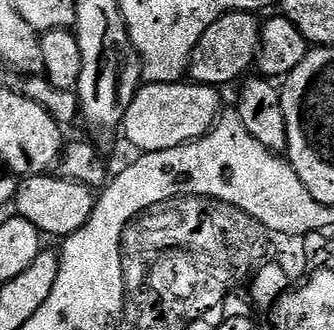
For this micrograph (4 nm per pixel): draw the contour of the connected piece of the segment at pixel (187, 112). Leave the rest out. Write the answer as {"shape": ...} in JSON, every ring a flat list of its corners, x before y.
{"shape":[[194,83,140,84,123,109,121,133,140,154,169,151,210,133,221,116,220,90,214,85]]}

